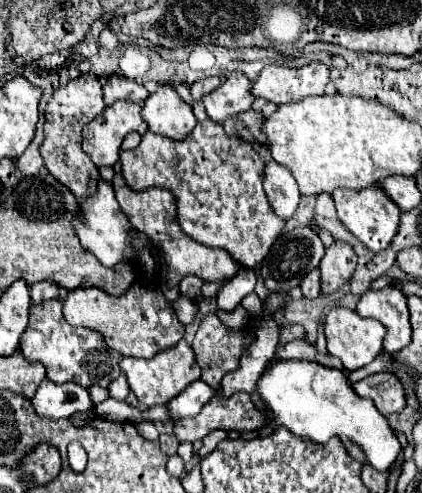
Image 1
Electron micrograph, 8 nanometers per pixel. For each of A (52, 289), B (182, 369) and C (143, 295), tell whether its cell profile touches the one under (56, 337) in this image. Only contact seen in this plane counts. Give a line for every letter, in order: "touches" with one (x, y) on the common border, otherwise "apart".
A: touches (46, 300)
B: touches (119, 365)
C: touches (89, 329)

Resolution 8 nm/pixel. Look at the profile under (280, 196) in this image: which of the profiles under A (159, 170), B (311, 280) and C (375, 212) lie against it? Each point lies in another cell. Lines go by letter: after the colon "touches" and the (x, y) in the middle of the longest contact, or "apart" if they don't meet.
A: touches (267, 197)
B: apart
C: apart

